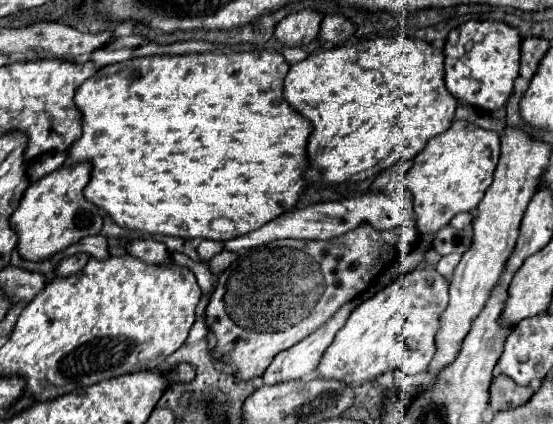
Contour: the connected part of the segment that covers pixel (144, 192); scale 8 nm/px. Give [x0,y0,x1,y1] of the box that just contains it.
[68,50,312,240]

